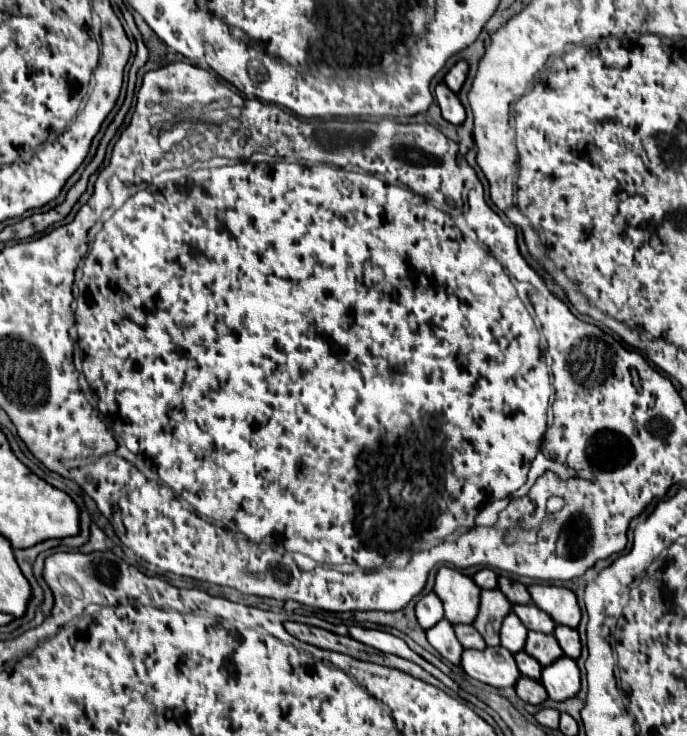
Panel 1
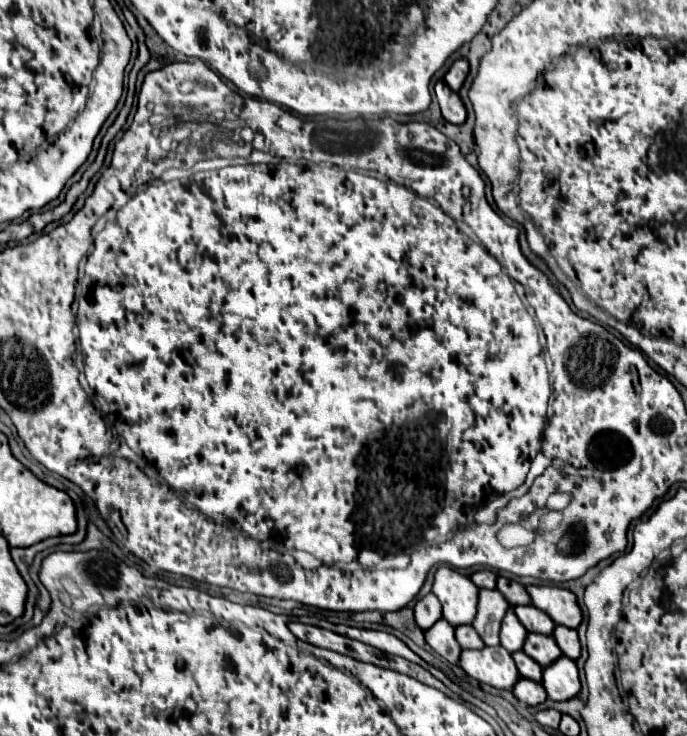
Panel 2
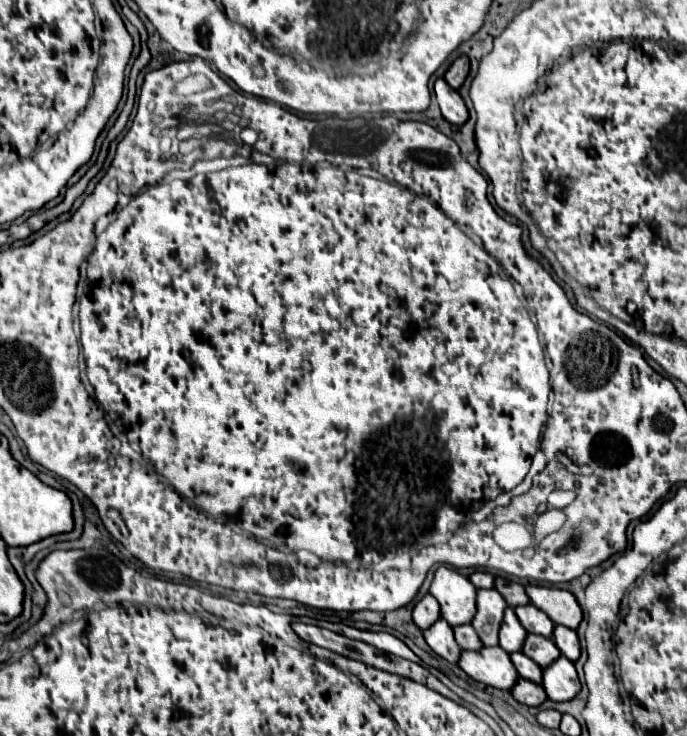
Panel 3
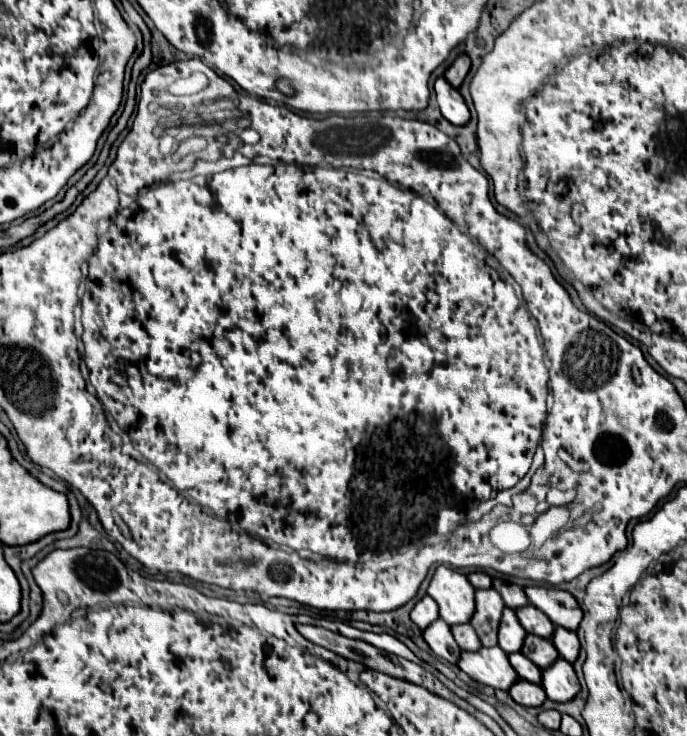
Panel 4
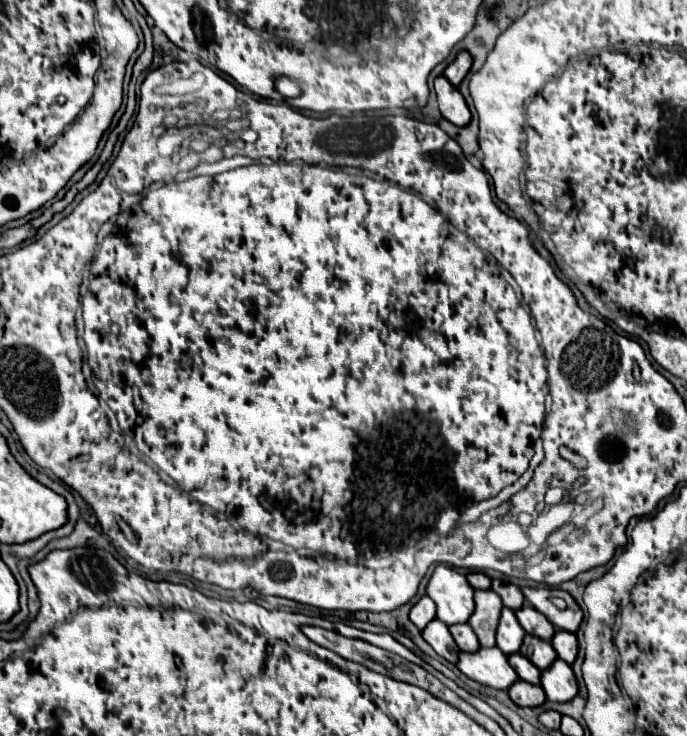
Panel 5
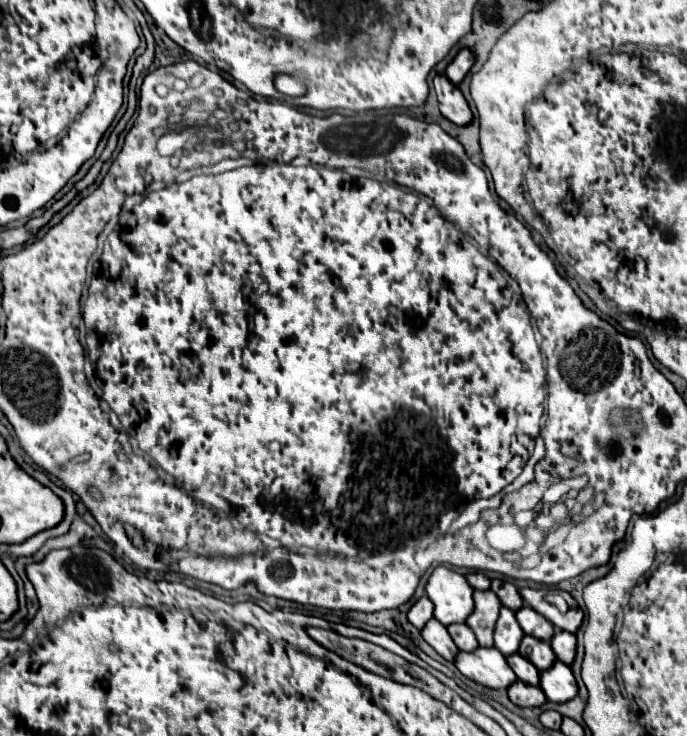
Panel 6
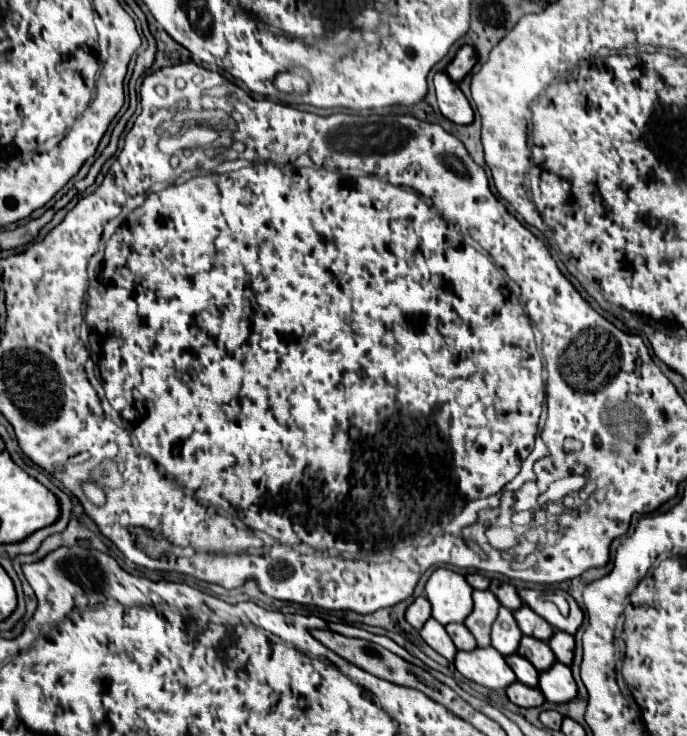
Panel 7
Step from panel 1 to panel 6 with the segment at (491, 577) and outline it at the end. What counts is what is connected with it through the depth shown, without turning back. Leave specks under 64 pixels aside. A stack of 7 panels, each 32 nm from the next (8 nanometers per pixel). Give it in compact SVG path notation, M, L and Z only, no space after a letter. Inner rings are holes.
M480 572L468 574L466 580L468 580L468 584L470 584L472 588L476 588L476 590L488 590L488 588L490 588L490 580L488 580L484 574L480 574Z

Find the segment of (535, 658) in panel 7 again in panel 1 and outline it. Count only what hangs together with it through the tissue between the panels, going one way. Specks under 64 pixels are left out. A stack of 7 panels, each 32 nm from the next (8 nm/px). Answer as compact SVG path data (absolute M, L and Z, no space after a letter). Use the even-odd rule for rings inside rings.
M528 632L524 652L530 654L532 658L536 658L542 666L552 664L554 660L558 660L564 654L552 634L540 634L540 632Z

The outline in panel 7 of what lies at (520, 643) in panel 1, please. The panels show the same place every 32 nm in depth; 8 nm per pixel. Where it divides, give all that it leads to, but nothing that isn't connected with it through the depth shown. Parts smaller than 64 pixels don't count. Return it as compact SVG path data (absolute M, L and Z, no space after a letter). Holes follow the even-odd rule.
M500 608L496 622L492 624L492 648L496 648L502 656L510 656L516 652L522 632L516 628L516 620L508 608Z

